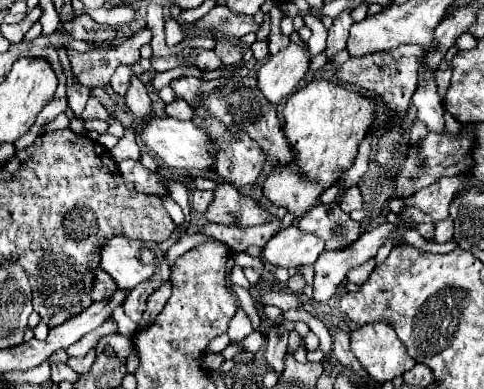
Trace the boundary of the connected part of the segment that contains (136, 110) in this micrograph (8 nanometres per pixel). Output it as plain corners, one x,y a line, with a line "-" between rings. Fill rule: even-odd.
137,75
131,79
131,87
129,87
127,95
125,95
125,105
139,119
149,119
149,115
153,115
149,93
147,93
143,81

